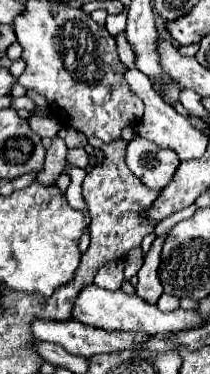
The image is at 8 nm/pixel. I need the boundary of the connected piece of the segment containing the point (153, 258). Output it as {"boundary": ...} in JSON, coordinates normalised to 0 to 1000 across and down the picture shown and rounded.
{"boundary":[[[757,628],[710,676],[690,682],[690,703],[671,714],[671,725],[652,730],[662,741],[662,757],[652,757],[652,783],[700,799],[710,810],[748,810],[748,799],[767,794],[776,783],[776,767],[767,767],[767,751],[757,751],[757,735],[748,735],[748,719],[767,709],[767,666],[776,666],[776,650],[786,650],[795,628]]]}

